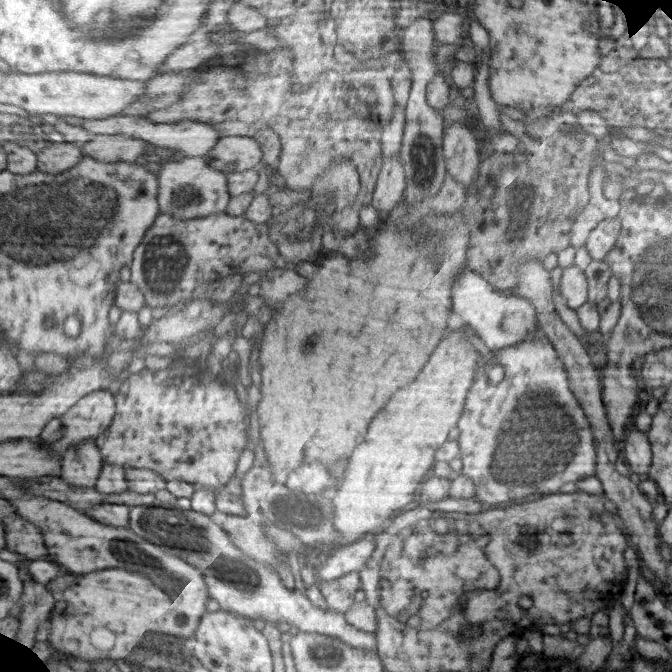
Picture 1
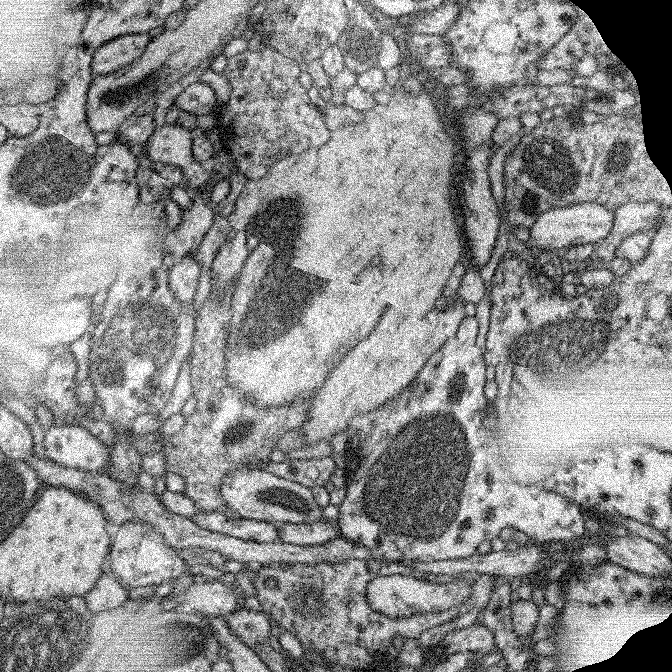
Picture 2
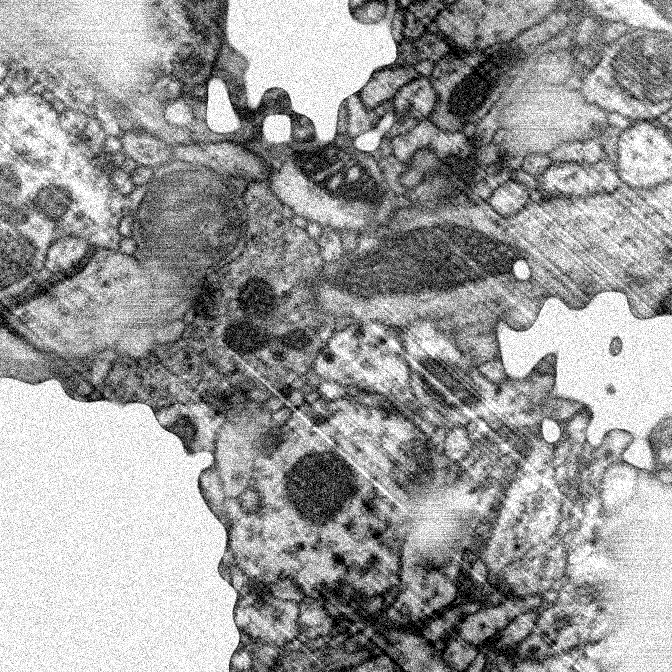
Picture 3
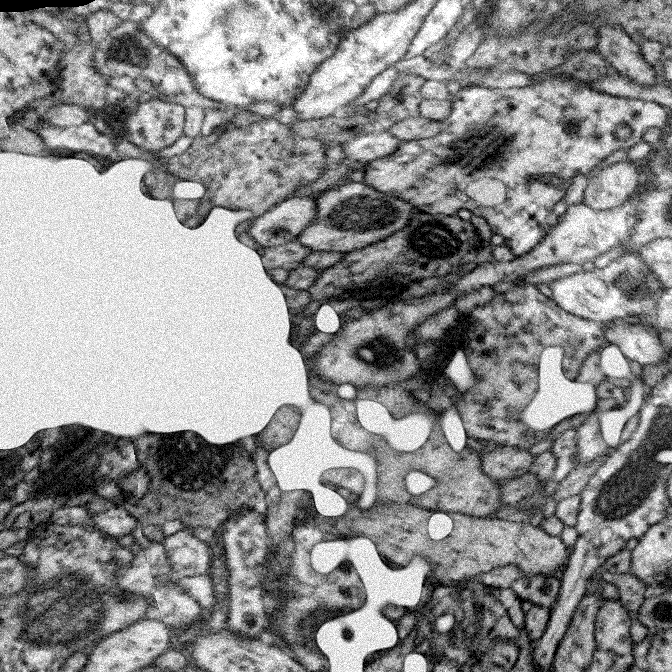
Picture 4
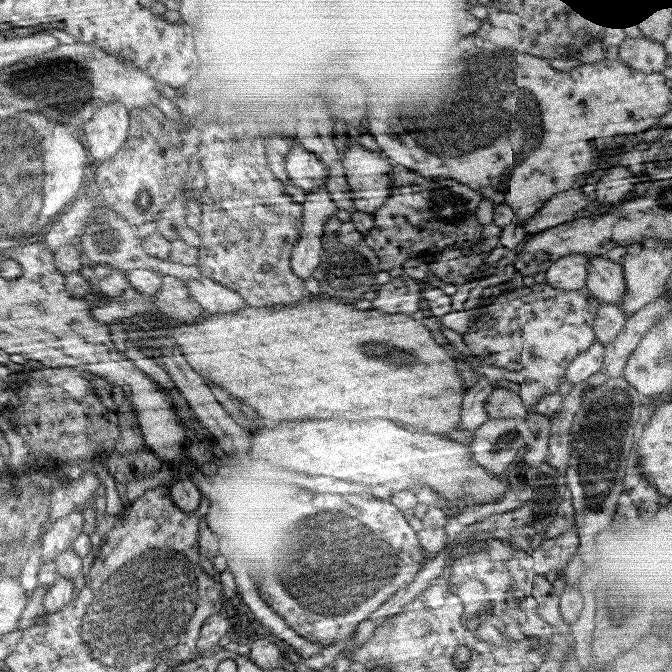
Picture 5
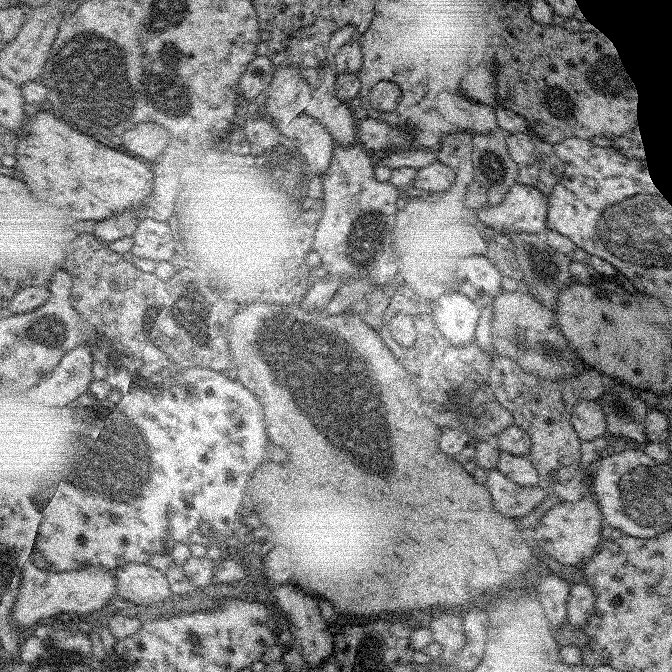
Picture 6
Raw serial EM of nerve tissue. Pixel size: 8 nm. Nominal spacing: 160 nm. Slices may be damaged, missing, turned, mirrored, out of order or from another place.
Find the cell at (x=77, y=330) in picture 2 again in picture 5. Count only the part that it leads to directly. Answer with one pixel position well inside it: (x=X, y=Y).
(x=569, y=273)

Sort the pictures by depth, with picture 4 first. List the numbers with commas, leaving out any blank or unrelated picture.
4, 1, 5, 2, 6, 3

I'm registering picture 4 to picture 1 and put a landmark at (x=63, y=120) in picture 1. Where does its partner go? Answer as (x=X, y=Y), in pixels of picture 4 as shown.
(x=359, y=109)

